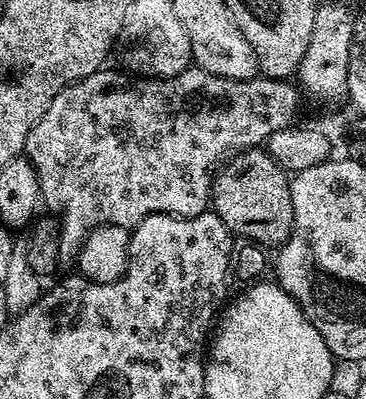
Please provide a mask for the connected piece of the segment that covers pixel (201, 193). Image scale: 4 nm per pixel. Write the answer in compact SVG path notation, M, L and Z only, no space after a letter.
M197 66L185 68L175 76L161 78L147 78L127 74L125 71L106 72L99 70L93 72L88 78L78 80L68 85L56 98L52 98L52 106L44 110L44 118L32 126L32 134L28 134L28 142L24 149L27 160L32 162L36 170L36 178L40 182L41 203L46 204L51 213L56 217L60 225L60 246L58 247L58 259L63 265L73 265L78 259L82 244L86 241L86 235L101 224L111 224L121 228L134 229L144 218L152 214L168 214L169 216L195 216L207 211L212 200L212 177L216 169L227 158L245 152L247 148L256 148L265 145L266 140L276 130L284 130L295 123L298 116L298 96L300 88L297 83L289 79L272 80L269 78L255 78L252 80L237 80L236 78L220 78L220 74L212 74L208 70Z

